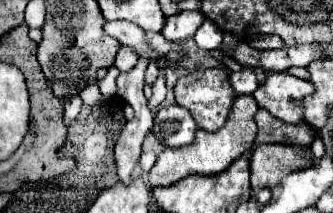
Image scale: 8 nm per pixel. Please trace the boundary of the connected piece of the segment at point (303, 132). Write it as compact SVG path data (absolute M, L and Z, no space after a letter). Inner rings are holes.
M265 109L257 111L255 121L259 125L259 135L255 139L255 145L264 143L311 145L311 141L315 139L315 133L309 129L307 123L297 123L297 125L283 123Z

